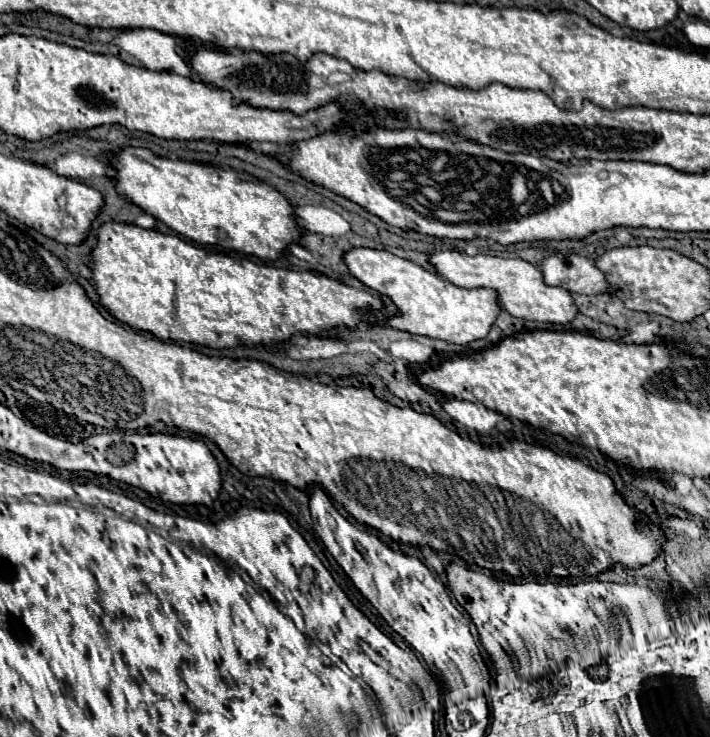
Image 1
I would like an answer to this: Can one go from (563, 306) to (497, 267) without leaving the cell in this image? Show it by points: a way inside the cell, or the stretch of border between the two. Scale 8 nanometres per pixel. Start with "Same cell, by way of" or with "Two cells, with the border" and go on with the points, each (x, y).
Same cell, by way of (564, 302), (546, 303), (522, 273)

